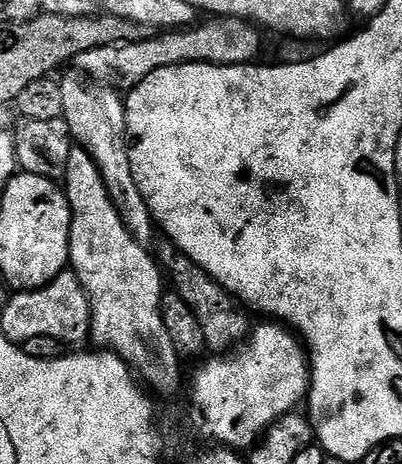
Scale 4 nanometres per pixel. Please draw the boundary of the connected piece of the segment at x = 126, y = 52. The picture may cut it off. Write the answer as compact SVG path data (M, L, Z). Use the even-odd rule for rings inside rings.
M222 16L212 17L211 22L200 21L194 28L184 28L160 33L158 36L140 42L123 42L120 46L106 46L105 48L93 48L93 52L85 52L79 55L77 65L88 79L96 83L118 84L123 82L124 91L130 92L145 76L153 76L166 66L180 66L181 64L213 64L214 66L245 66L256 61L255 58L263 50L264 31L256 26L254 22L247 22L244 18L225 18Z

